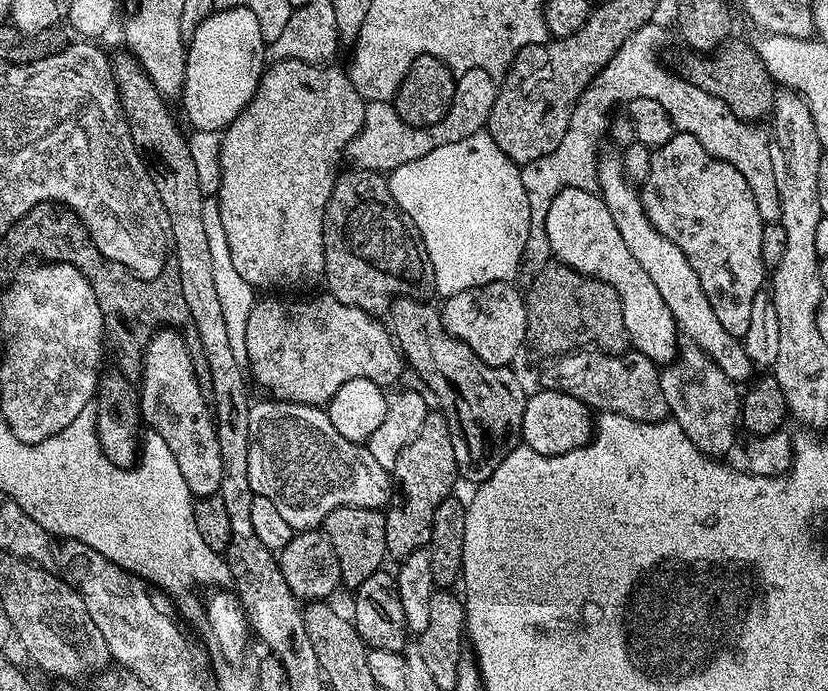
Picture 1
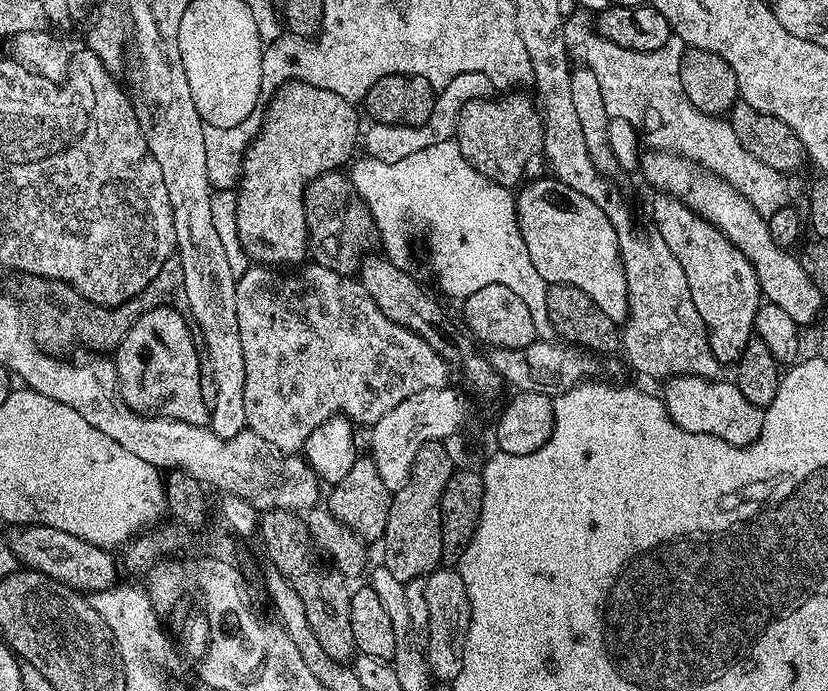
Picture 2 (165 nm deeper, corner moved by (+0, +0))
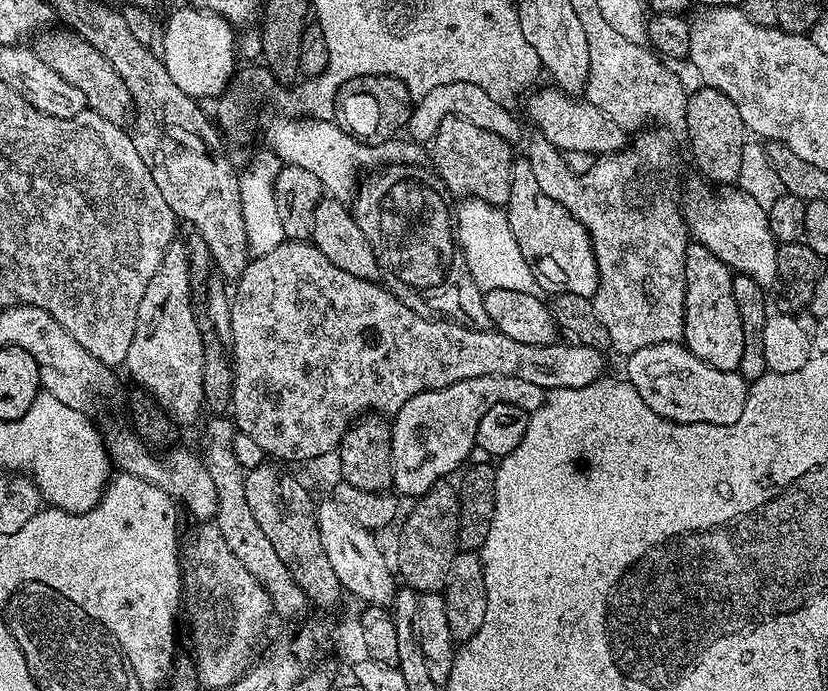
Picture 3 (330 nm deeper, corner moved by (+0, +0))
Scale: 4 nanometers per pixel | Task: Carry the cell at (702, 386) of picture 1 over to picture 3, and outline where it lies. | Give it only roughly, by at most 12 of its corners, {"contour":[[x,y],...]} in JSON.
{"contour":[[668,130],[571,176],[542,194],[587,230],[611,351],[684,339],[690,233]]}

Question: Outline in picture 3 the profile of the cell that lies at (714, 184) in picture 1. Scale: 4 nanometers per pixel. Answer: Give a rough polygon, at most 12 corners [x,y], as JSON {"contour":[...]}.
{"contour":[[706,246],[684,255],[685,348],[737,371],[733,271]]}

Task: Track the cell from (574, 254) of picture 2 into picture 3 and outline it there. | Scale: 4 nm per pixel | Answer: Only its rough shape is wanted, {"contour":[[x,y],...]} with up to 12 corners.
{"contour":[[512,161],[506,211],[541,290],[596,293],[587,230]]}

